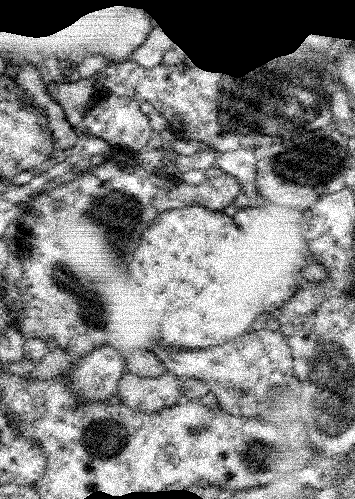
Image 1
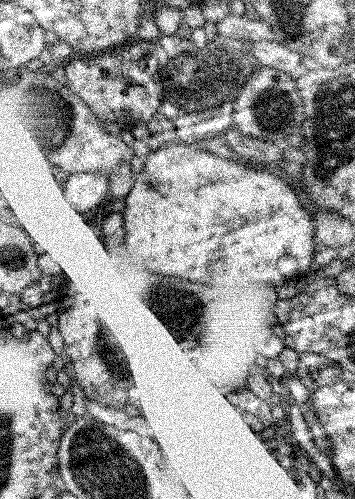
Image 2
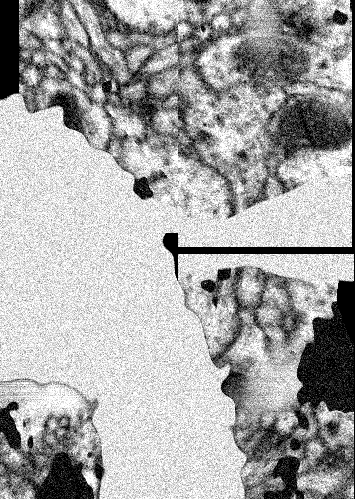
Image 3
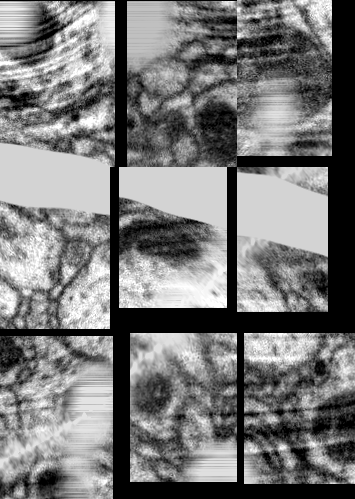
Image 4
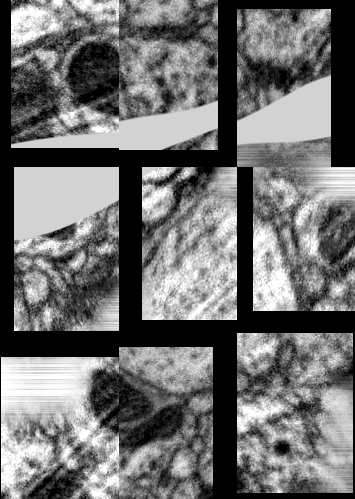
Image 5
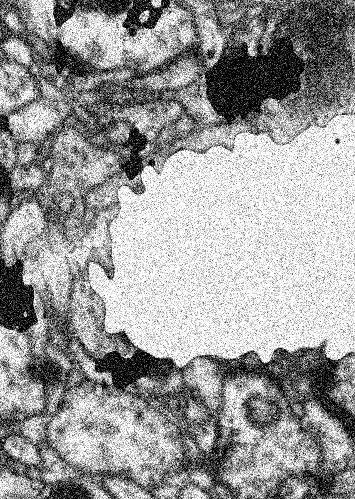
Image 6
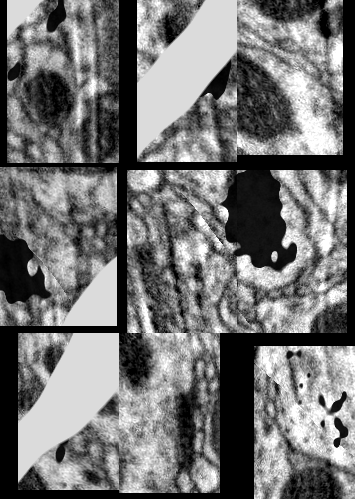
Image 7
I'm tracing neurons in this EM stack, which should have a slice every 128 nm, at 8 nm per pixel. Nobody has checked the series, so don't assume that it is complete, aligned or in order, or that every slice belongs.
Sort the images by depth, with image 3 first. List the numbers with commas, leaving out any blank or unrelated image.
3, 1, 5, 2, 7, 4, 6

